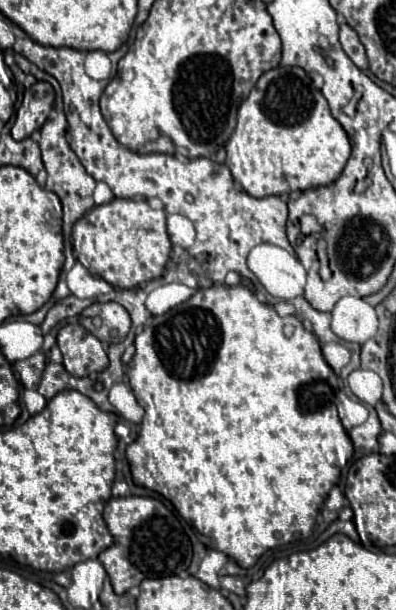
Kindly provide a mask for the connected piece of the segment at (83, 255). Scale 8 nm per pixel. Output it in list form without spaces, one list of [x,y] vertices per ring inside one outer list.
[[[116,198],[110,204],[102,204],[92,208],[90,212],[86,212],[72,230],[72,244],[74,244],[74,254],[76,260],[86,266],[86,270],[90,270],[90,274],[104,278],[108,284],[112,284],[114,288],[138,288],[144,282],[162,278],[164,274],[164,266],[170,258],[172,252],[172,244],[166,232],[166,212],[164,210],[154,210],[146,200],[124,200],[124,198]]]

